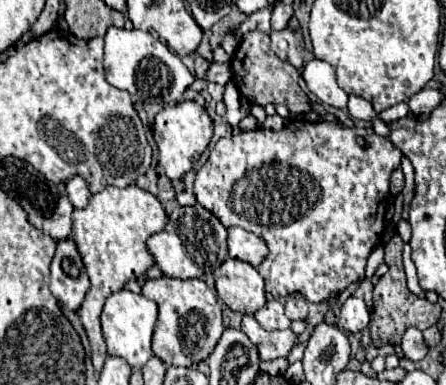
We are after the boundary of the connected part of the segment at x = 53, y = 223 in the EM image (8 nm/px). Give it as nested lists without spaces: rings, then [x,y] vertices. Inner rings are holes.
[[[66,196],[59,198],[56,212],[49,218],[41,217],[25,199],[21,199],[21,205],[23,205],[23,209],[29,215],[29,222],[34,227],[39,227],[43,231],[49,231],[49,235],[55,241],[57,239],[65,239],[65,237],[71,235],[71,213],[73,213],[74,207],[69,203]]]

